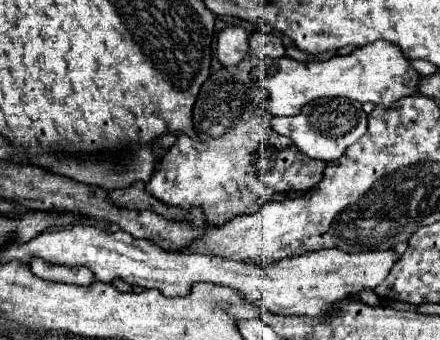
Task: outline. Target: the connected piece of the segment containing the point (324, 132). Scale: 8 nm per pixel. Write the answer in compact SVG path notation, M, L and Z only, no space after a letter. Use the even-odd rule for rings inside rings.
M346 97L316 99L304 105L302 113L294 117L276 117L276 133L290 137L294 145L312 159L334 161L366 133L366 113L360 101L352 101Z

